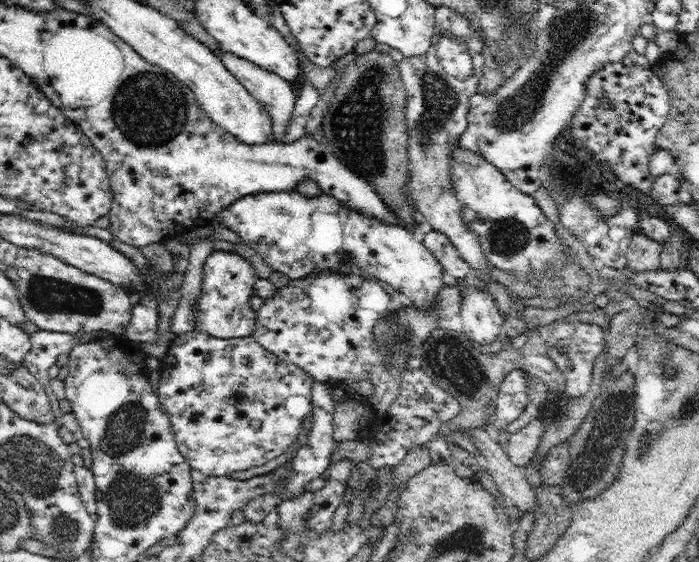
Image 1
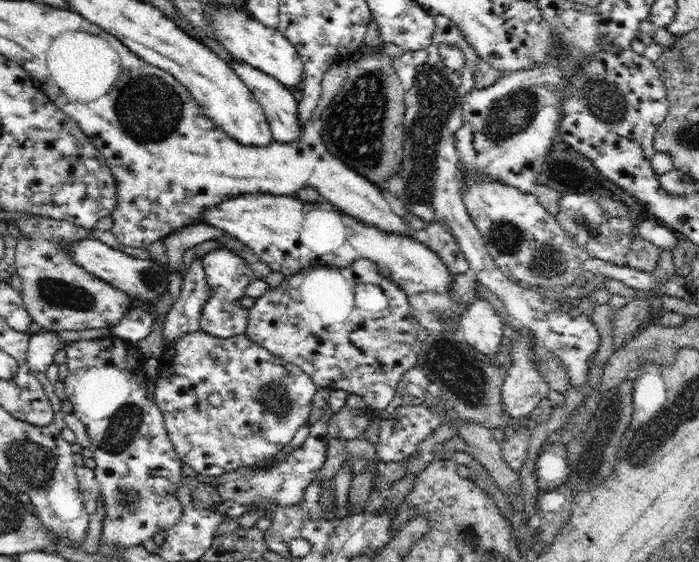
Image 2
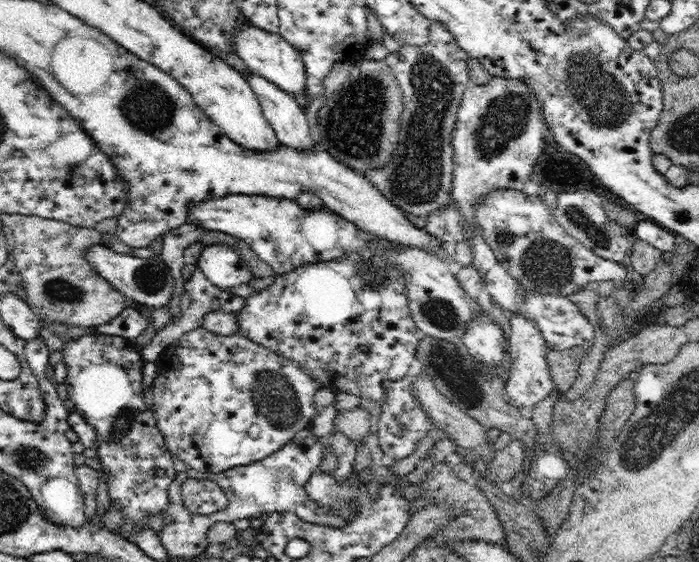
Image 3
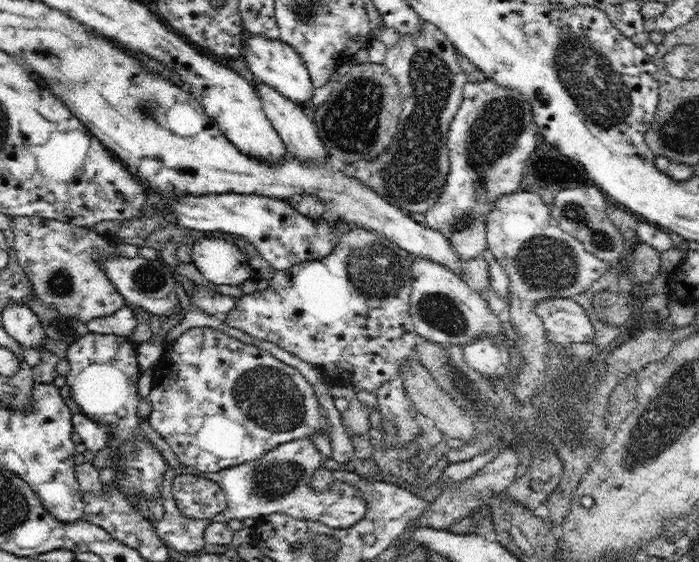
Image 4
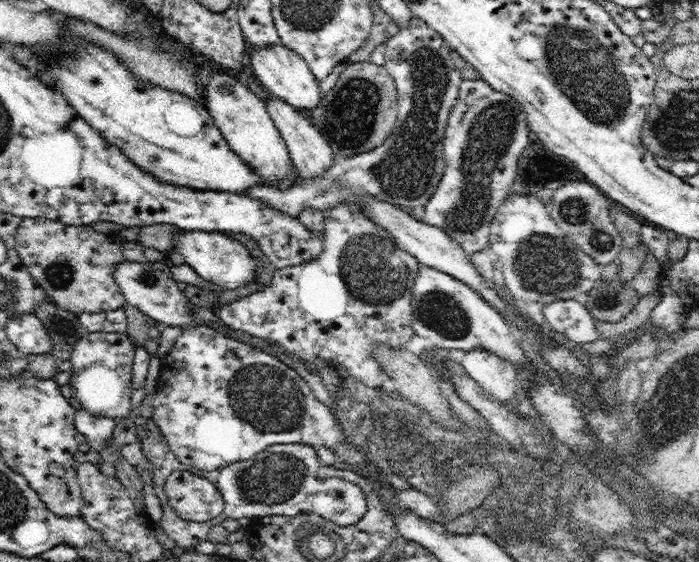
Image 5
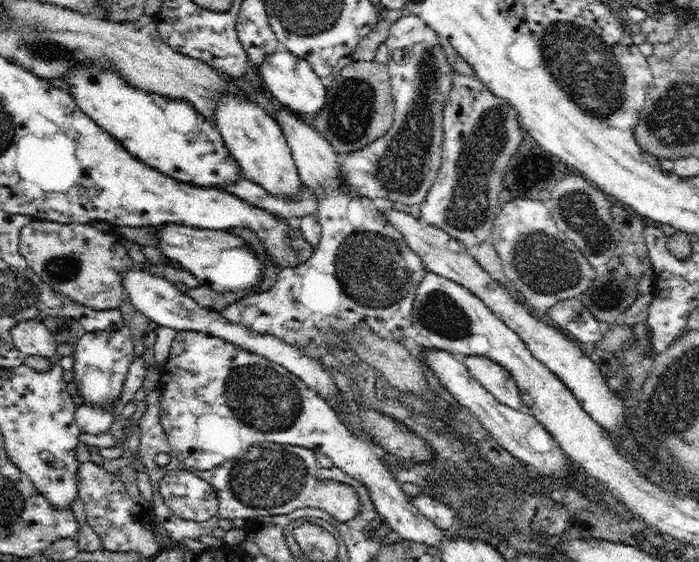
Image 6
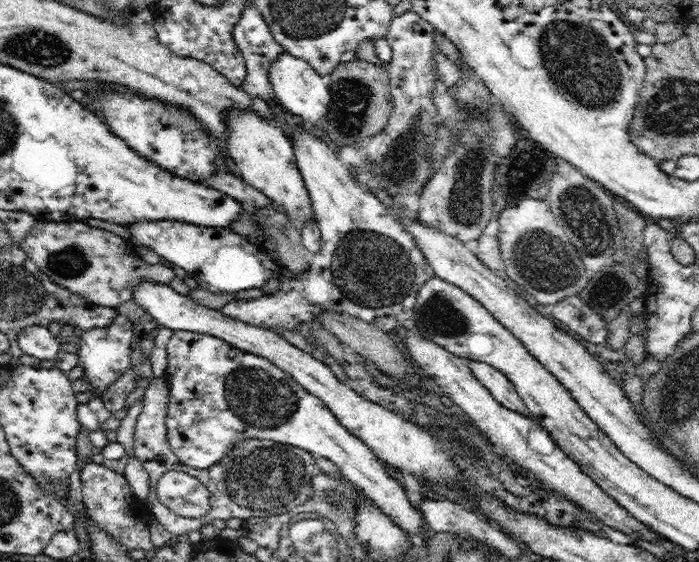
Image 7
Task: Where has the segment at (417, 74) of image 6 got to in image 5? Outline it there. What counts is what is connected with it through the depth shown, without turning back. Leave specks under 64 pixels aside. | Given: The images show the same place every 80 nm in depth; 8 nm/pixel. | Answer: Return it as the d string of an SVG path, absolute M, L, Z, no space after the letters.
M414 16L406 26L398 26L399 31L396 35L393 37L390 37L385 42L385 54L386 54L386 61L383 64L386 67L386 70L392 75L392 78L394 79L396 90L397 90L397 102L396 102L396 108L397 108L397 120L394 124L394 128L392 128L392 132L390 133L390 136L384 140L384 144L380 144L378 148L372 148L373 150L370 150L369 152L364 152L346 159L337 159L333 164L331 164L328 167L328 170L324 172L324 174L321 177L316 177L315 179L310 180L302 180L296 182L296 185L290 186L290 188L284 190L280 190L278 187L270 186L252 186L252 188L248 188L248 190L244 190L244 195L248 195L250 197L254 197L260 201L262 201L262 204L264 205L270 205L290 216L296 217L302 212L302 210L307 208L312 208L316 210L328 210L328 208L334 208L334 206L338 206L340 202L345 202L347 200L350 200L350 198L353 198L354 195L362 195L362 197L365 197L366 195L370 195L374 198L378 197L378 199L389 202L390 204L396 205L397 207L401 208L416 208L417 206L426 206L428 204L428 198L432 196L433 192L436 190L441 178L442 178L442 172L444 172L444 166L446 166L446 163L444 161L443 156L443 140L446 130L446 122L448 120L448 116L450 114L450 111L452 108L454 108L454 104L458 102L458 86L462 84L462 75L460 74L460 71L456 69L456 65L454 64L454 61L452 61L451 52L452 49L451 46L444 40L444 37L442 35L439 35L436 30L430 28L428 24L424 23L424 20L421 20L420 18L417 18Z

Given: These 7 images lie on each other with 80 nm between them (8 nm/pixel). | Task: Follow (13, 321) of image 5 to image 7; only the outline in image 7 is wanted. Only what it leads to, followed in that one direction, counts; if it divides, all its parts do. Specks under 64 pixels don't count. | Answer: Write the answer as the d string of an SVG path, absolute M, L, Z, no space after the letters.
M32 325L20 331L17 341L23 354L29 354L40 361L54 360L61 348L49 327L40 325Z

